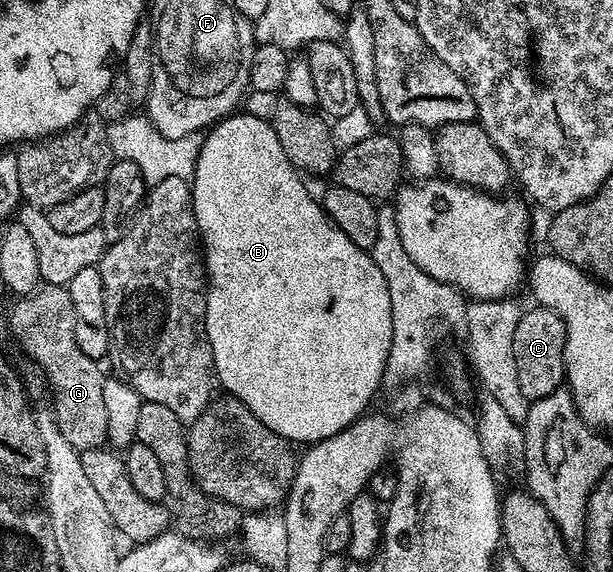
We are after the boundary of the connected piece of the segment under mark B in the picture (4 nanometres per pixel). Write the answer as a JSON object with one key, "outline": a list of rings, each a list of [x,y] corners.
{"outline":[[[241,112],[231,118],[215,121],[205,131],[202,151],[194,162],[192,177],[192,205],[194,225],[200,239],[200,250],[204,255],[204,329],[210,345],[210,356],[214,361],[214,377],[227,395],[239,398],[259,420],[272,432],[285,438],[291,444],[313,444],[328,436],[336,436],[345,426],[350,426],[357,418],[366,401],[382,386],[382,373],[386,367],[386,357],[390,347],[390,301],[380,270],[373,258],[361,250],[344,231],[338,229],[326,216],[326,211],[306,191],[299,171],[290,165],[280,148],[273,125],[267,119],[257,118],[255,114]]]}

